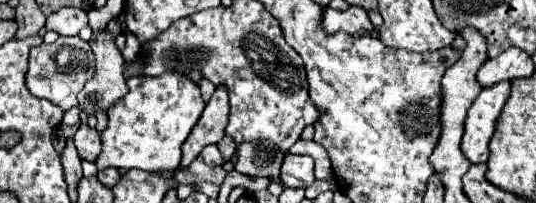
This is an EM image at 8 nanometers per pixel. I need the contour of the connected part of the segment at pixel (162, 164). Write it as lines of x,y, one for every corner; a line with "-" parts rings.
162,73
158,77
130,77
128,89
130,91
108,109
108,125
100,133
102,153
96,159
96,167
174,171
182,157
180,147
204,111
200,87
180,73

